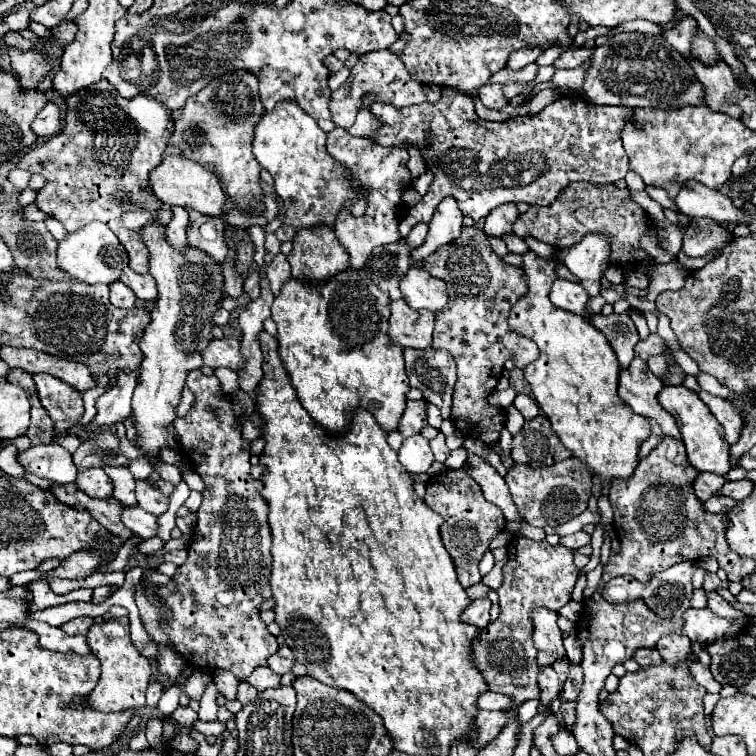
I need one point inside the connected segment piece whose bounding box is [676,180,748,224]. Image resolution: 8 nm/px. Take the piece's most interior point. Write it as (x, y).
(694, 199)

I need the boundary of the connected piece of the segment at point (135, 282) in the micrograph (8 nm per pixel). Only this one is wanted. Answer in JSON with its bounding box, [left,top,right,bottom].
[120,268,158,302]

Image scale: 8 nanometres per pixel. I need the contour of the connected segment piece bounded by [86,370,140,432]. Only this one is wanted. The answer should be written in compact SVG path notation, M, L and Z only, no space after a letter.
M132 370L130 374L120 372L118 382L114 388L106 390L98 400L96 400L96 408L98 414L92 420L90 426L86 426L86 432L96 432L102 426L114 426L116 422L122 422L124 418L128 418L132 414L130 408L130 400L132 400L132 392L138 386L138 370Z

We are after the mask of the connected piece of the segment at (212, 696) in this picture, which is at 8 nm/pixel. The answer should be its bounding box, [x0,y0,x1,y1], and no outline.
[198,682,218,720]

